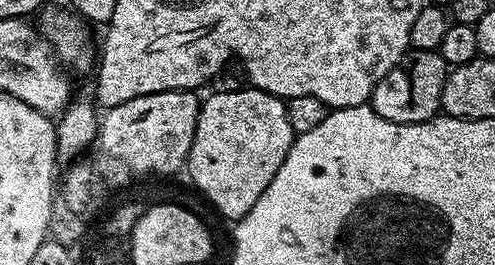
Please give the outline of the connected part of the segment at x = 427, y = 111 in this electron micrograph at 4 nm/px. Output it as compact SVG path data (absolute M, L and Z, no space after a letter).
M408 49L402 60L392 68L389 76L377 84L371 93L370 107L385 120L401 124L424 122L440 113L441 88L449 73L446 60L434 50Z

